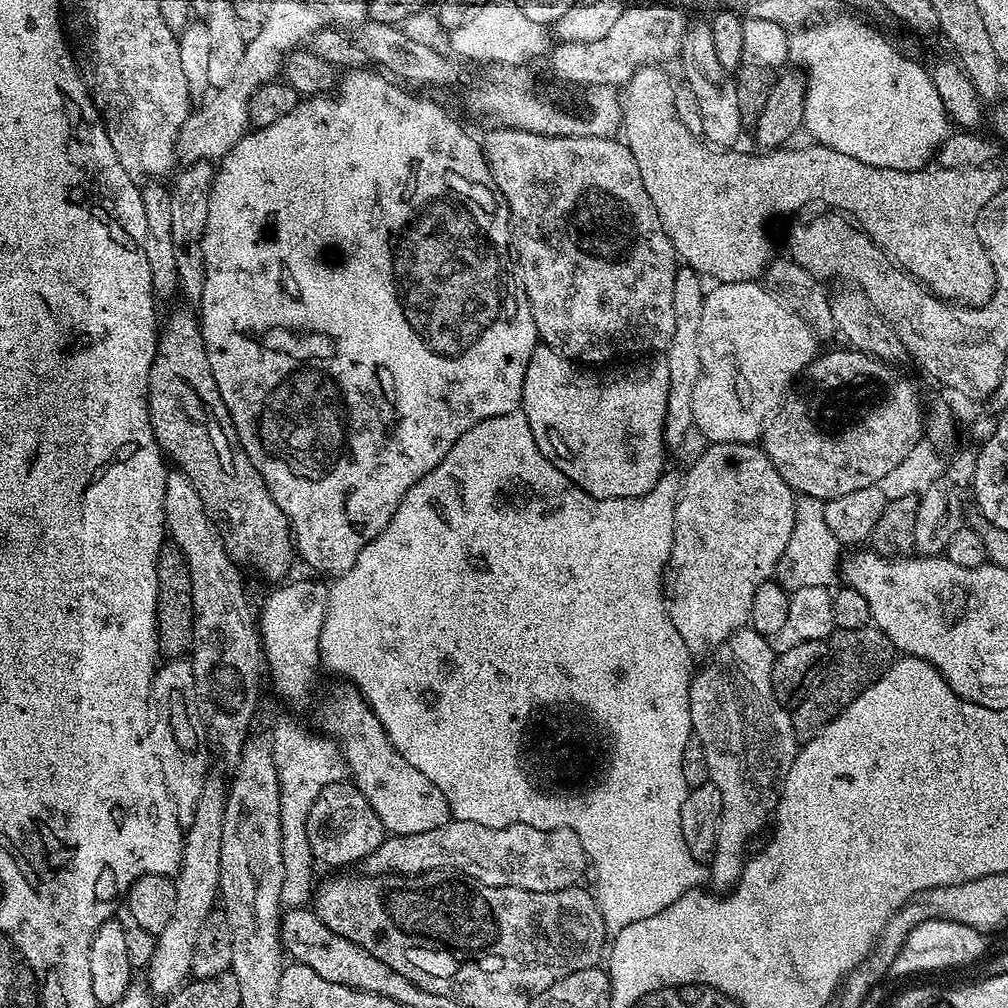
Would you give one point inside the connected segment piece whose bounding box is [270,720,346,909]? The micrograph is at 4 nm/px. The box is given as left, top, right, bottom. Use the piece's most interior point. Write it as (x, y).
(306, 764)

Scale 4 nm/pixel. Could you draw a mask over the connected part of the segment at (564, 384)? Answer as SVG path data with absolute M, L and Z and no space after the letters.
M540 342L530 354L524 375L522 411L526 414L538 450L542 450L542 454L546 454L546 458L566 474L566 478L599 500L635 498L646 494L666 471L664 423L670 373L663 358L644 358L629 364L632 364L629 368L616 368L613 372L589 370Z

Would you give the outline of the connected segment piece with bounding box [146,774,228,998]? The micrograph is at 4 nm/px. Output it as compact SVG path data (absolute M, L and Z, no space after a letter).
M216 774L206 778L202 798L198 798L198 810L194 810L194 822L187 825L184 833L184 849L180 870L174 881L177 888L173 917L155 937L153 957L146 967L148 981L146 987L153 997L167 998L183 988L192 976L191 964L194 962L194 948L202 922L213 912L218 904L220 891L220 863L222 862L222 818L226 810L228 784Z

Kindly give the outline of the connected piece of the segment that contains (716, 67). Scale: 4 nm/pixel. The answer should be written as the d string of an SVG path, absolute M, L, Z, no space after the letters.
M693 21L683 36L682 50L678 57L684 74L683 81L688 84L698 101L701 111L702 138L716 148L730 148L737 142L744 127L738 107L738 92L735 79L720 63L713 43L712 30L707 21Z

